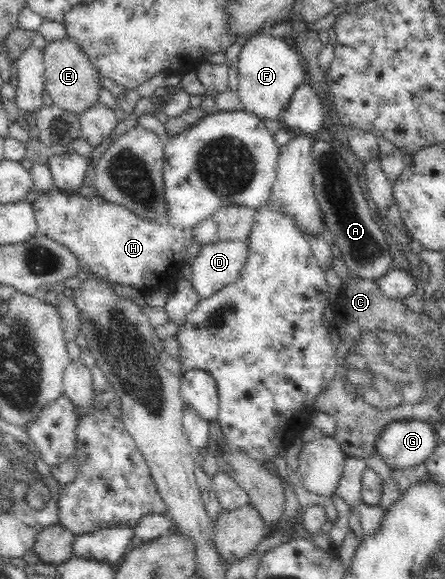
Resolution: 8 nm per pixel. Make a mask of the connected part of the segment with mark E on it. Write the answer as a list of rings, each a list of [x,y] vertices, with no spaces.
[[[68,37],[62,41],[48,42],[42,49],[45,63],[45,93],[51,95],[53,103],[68,113],[80,114],[98,105],[101,85],[98,72],[89,57]]]

